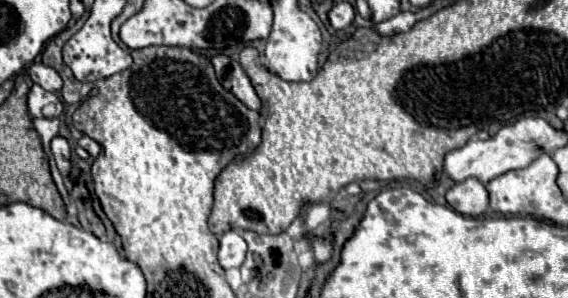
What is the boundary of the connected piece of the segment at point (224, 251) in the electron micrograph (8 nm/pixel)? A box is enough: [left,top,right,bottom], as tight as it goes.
[219,230,247,270]

